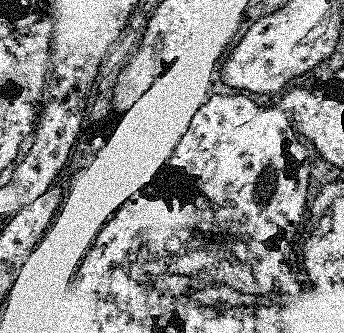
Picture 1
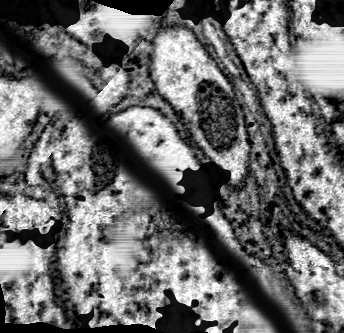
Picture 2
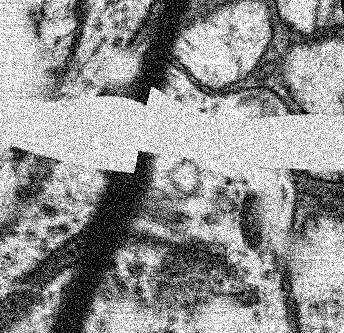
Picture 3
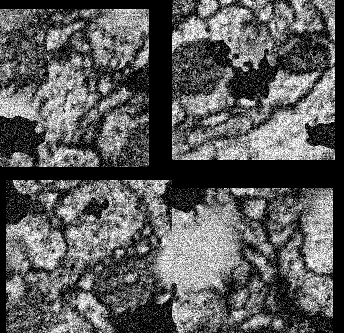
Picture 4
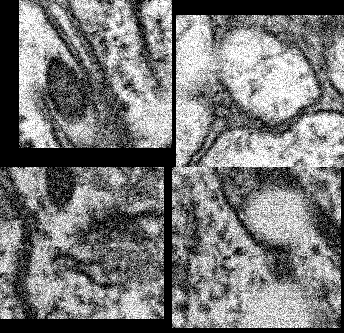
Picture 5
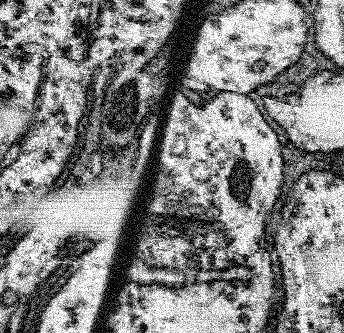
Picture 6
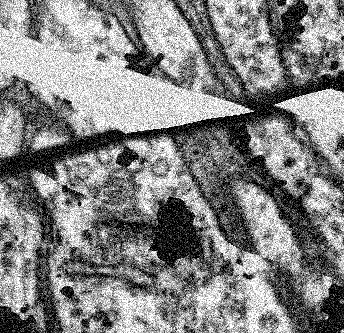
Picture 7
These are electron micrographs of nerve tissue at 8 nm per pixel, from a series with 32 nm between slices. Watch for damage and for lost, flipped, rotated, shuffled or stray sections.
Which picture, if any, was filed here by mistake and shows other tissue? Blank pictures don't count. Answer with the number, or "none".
4

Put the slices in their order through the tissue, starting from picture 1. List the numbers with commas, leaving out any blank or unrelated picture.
1, 7, 6, 5, 3, 2

